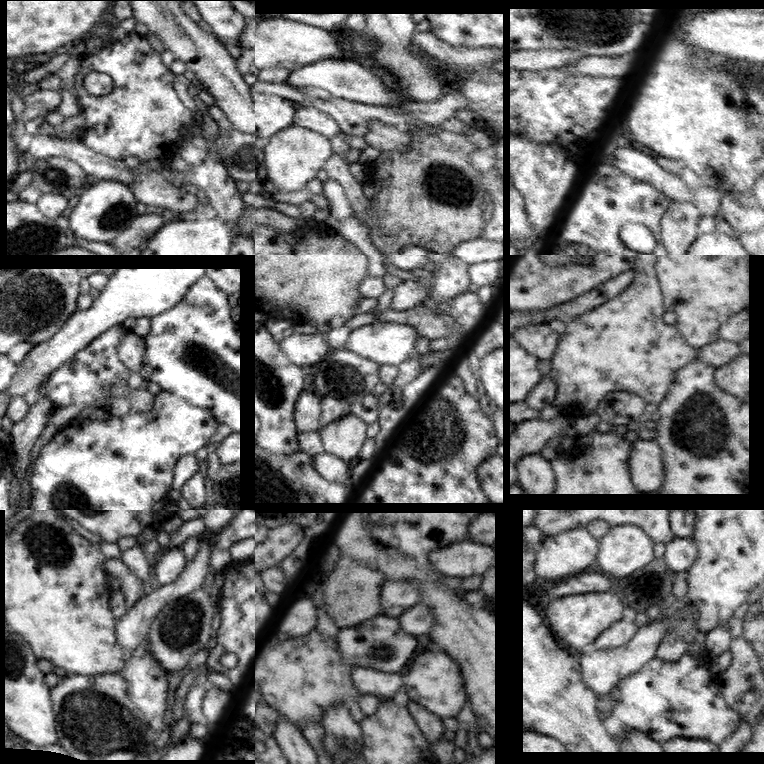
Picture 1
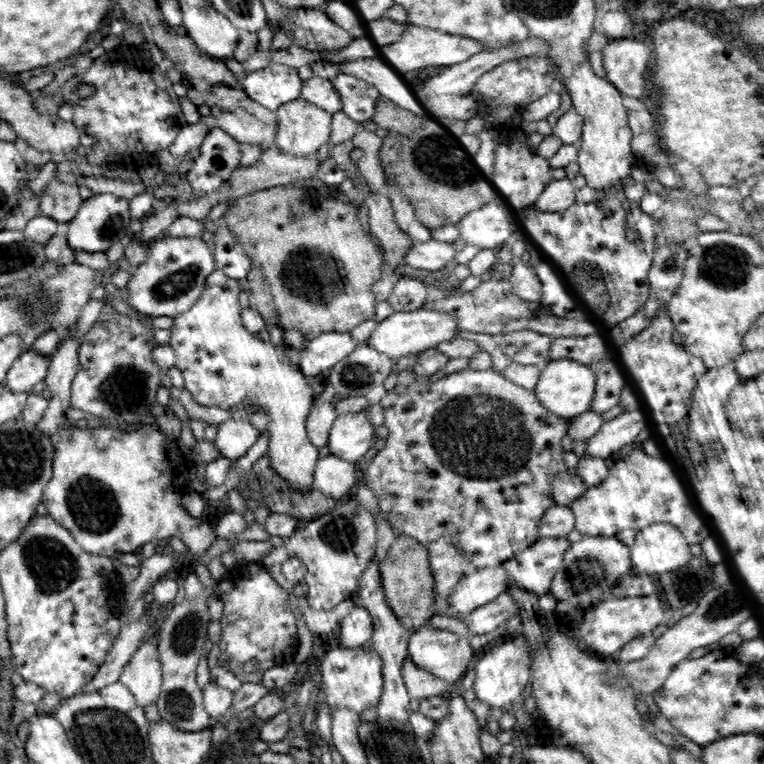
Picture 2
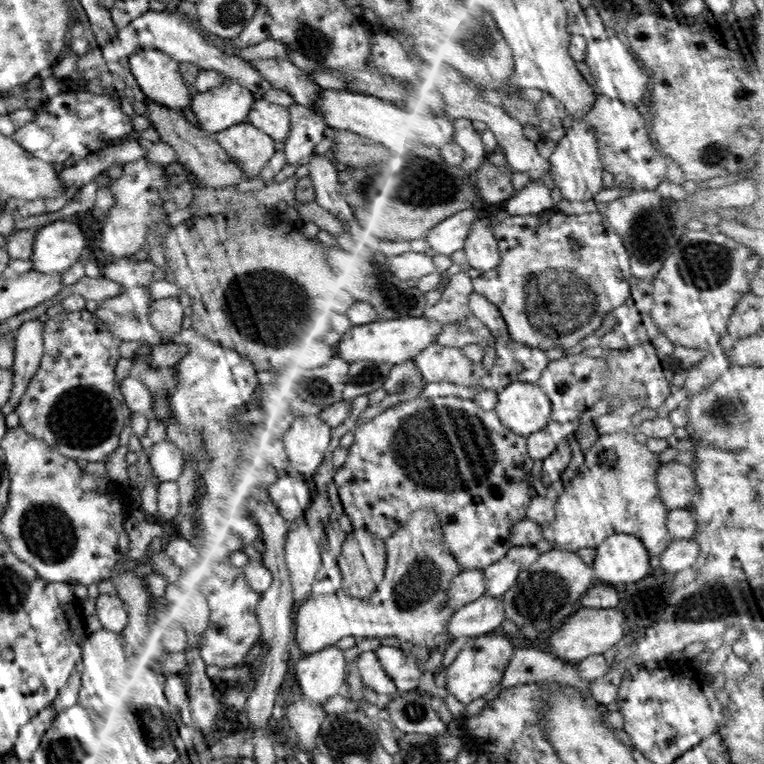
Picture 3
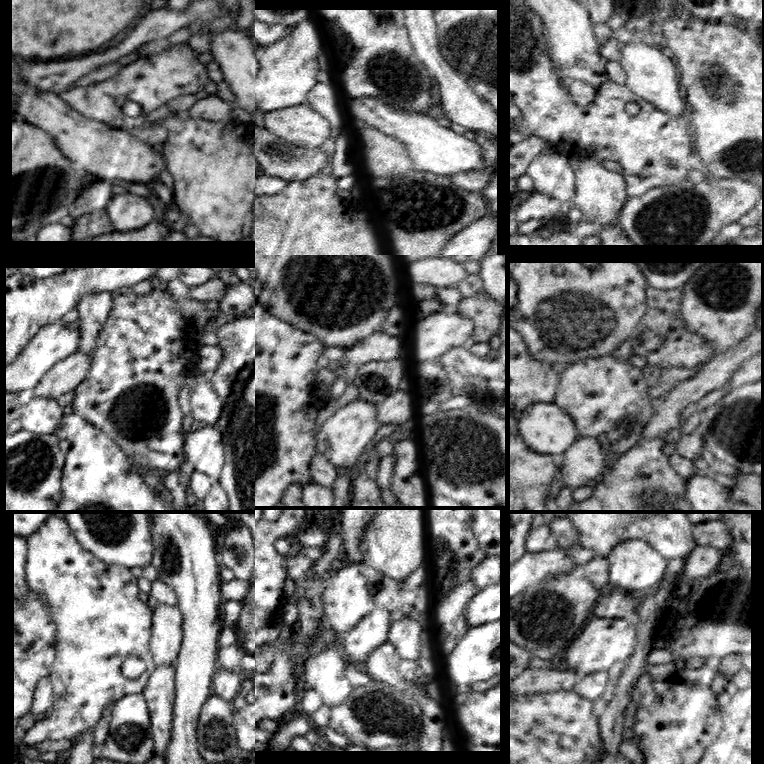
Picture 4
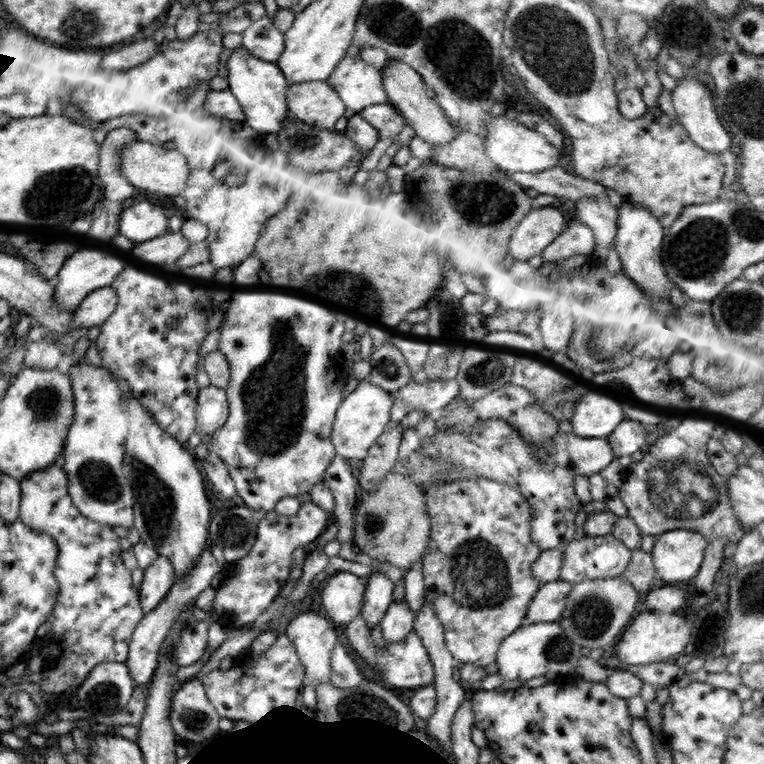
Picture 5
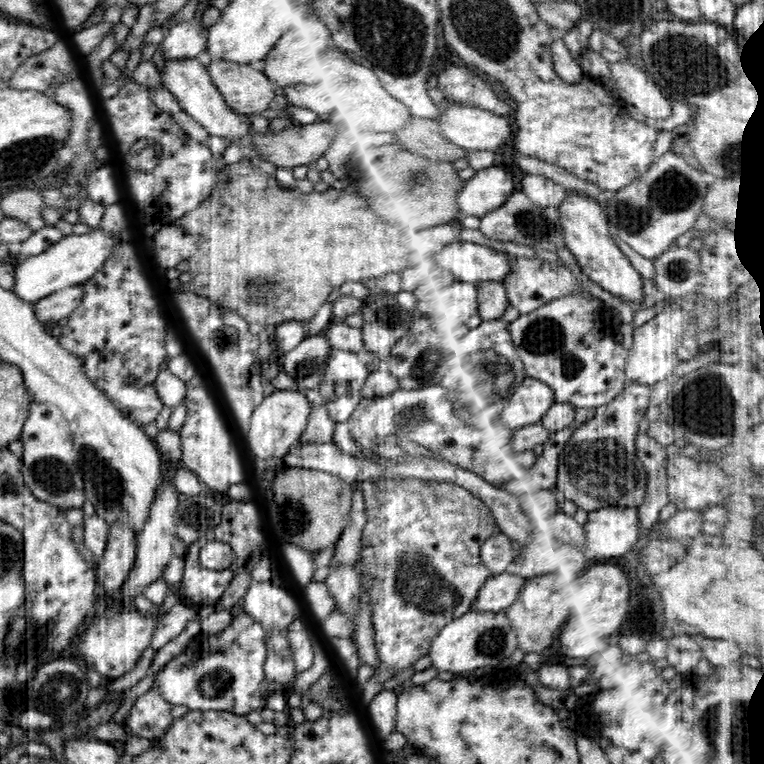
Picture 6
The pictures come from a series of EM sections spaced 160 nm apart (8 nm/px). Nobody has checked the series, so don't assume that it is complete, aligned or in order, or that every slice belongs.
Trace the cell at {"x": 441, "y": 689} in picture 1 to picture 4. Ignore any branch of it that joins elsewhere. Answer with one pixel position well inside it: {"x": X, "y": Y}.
{"x": 483, "y": 652}

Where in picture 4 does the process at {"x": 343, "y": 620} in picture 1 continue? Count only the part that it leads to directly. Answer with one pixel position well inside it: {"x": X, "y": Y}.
{"x": 393, "y": 544}

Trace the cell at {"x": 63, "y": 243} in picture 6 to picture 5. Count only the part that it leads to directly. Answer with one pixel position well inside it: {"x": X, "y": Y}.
{"x": 86, "y": 271}

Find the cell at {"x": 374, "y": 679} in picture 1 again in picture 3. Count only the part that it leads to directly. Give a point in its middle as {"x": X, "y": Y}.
{"x": 372, "y": 675}

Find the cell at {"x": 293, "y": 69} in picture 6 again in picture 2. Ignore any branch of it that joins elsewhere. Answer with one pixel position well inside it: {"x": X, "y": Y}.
{"x": 320, "y": 92}

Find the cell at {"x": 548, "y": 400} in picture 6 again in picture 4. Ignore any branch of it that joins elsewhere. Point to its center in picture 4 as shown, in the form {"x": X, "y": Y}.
{"x": 544, "y": 428}

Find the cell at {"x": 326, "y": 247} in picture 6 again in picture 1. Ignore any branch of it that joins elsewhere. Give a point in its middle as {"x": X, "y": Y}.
{"x": 306, "y": 264}

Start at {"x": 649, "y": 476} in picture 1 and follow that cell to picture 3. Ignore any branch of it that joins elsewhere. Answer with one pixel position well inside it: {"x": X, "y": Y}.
{"x": 675, "y": 482}

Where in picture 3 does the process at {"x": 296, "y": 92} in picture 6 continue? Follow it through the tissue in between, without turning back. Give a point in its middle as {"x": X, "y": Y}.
{"x": 323, "y": 176}

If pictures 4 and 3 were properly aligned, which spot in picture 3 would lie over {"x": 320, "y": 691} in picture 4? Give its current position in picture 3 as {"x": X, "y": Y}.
{"x": 288, "y": 706}

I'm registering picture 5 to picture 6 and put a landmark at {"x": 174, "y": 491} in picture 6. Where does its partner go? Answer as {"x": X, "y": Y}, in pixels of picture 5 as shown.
{"x": 217, "y": 502}

